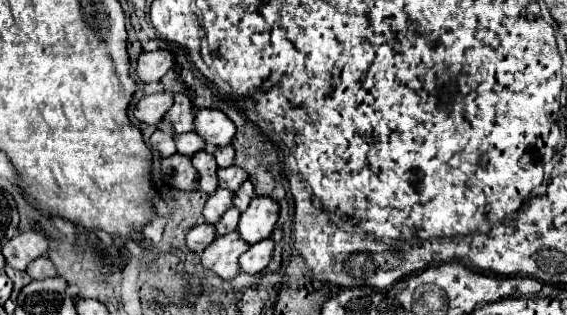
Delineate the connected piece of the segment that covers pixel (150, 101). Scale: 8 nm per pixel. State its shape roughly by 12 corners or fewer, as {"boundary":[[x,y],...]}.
{"boundary":[[173,93],[143,97],[135,117],[159,125],[173,105]]}

